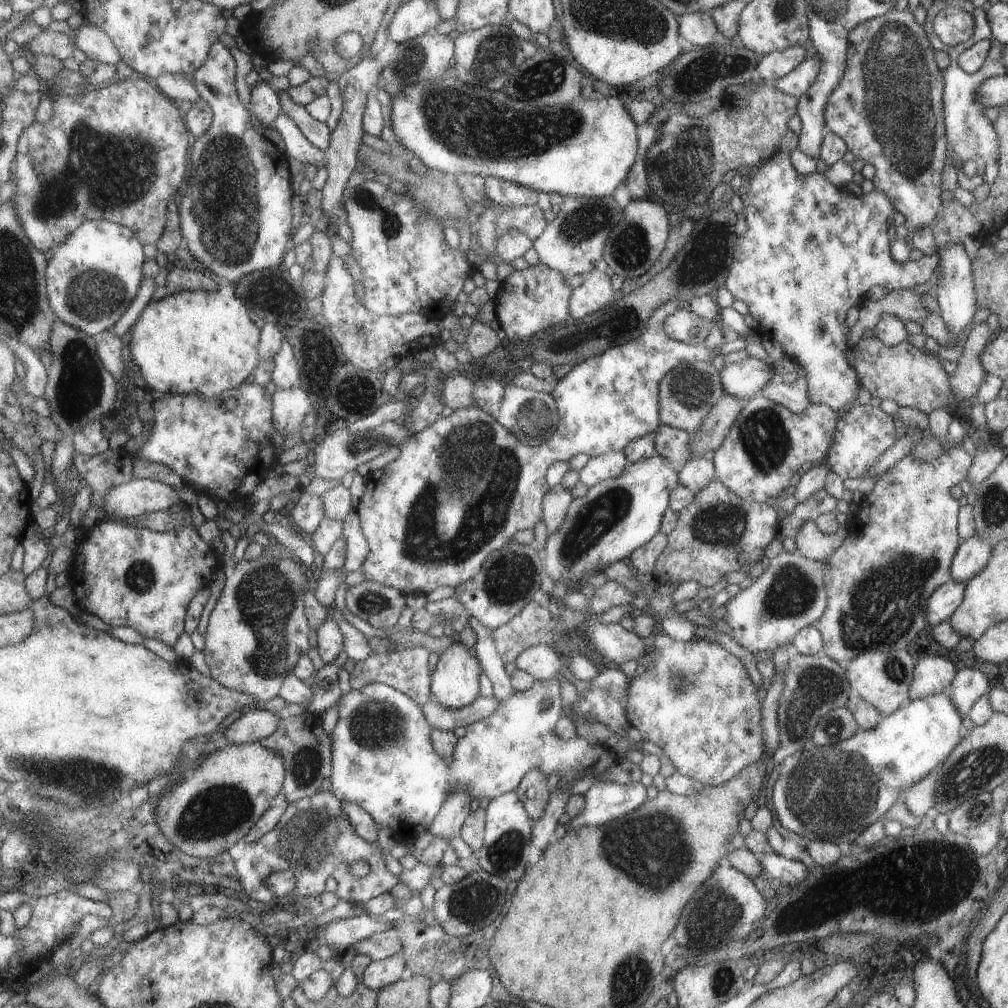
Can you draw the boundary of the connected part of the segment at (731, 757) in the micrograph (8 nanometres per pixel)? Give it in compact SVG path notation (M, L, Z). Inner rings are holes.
M658 628L650 639L654 647L653 658L644 663L645 671L633 676L625 689L625 714L629 725L640 733L642 741L659 746L675 772L700 782L704 787L723 784L739 769L764 758L759 726L762 690L753 686L741 662L723 646L708 640L689 638L683 642L670 638Z

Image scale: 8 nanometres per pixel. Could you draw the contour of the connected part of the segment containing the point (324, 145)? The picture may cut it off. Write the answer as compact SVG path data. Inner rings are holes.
M279 91L279 98L281 99L282 112L285 112L299 126L299 130L313 146L326 151L331 144L332 136L332 130L327 126L327 123L312 118L305 106L291 100L286 91Z

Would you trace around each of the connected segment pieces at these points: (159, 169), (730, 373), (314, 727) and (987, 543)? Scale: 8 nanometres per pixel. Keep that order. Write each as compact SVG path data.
M131 76L114 79L91 92L59 90L52 103L54 111L46 124L35 120L21 133L13 166L13 204L29 242L37 250L47 252L61 246L85 222L99 219L123 224L133 230L143 244L155 245L166 230L170 202L178 200L181 186L187 180L190 132L177 102L144 76Z
M747 356L747 358L743 358L739 362L723 364L719 372L719 382L721 382L721 388L723 388L723 395L727 394L731 398L745 400L751 398L754 391L758 391L772 378L772 375L773 370L771 370L771 366L767 366L763 360Z
M309 708L296 716L283 715L281 724L261 744L269 750L281 754L286 766L286 778L283 780L282 792L290 803L309 798L317 793L323 780L330 778L332 773L332 733L323 730L321 715L315 714Z
M975 533L963 540L952 556L949 568L951 580L962 583L971 580L989 560L991 549L991 540Z

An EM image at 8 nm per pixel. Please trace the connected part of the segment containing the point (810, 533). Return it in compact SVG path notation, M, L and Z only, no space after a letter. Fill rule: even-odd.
M811 520L805 522L794 537L796 551L803 558L821 560L827 558L846 537L846 529L839 527L830 535L821 534Z

